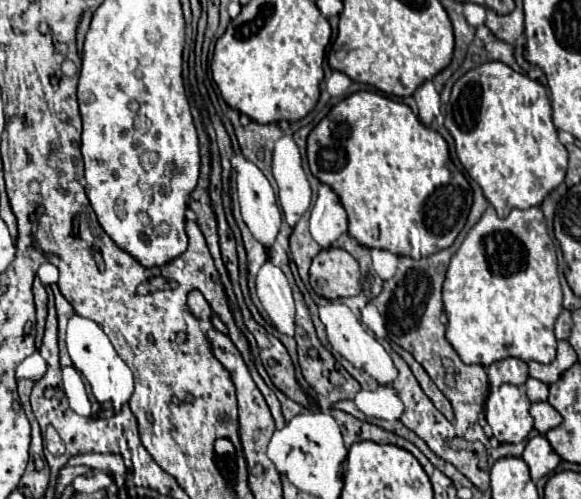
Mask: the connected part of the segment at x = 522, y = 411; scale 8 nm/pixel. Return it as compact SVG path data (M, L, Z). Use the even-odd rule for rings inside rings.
M503 384L491 390L487 398L487 424L493 436L499 442L523 442L533 428L529 406L531 402L519 386Z

